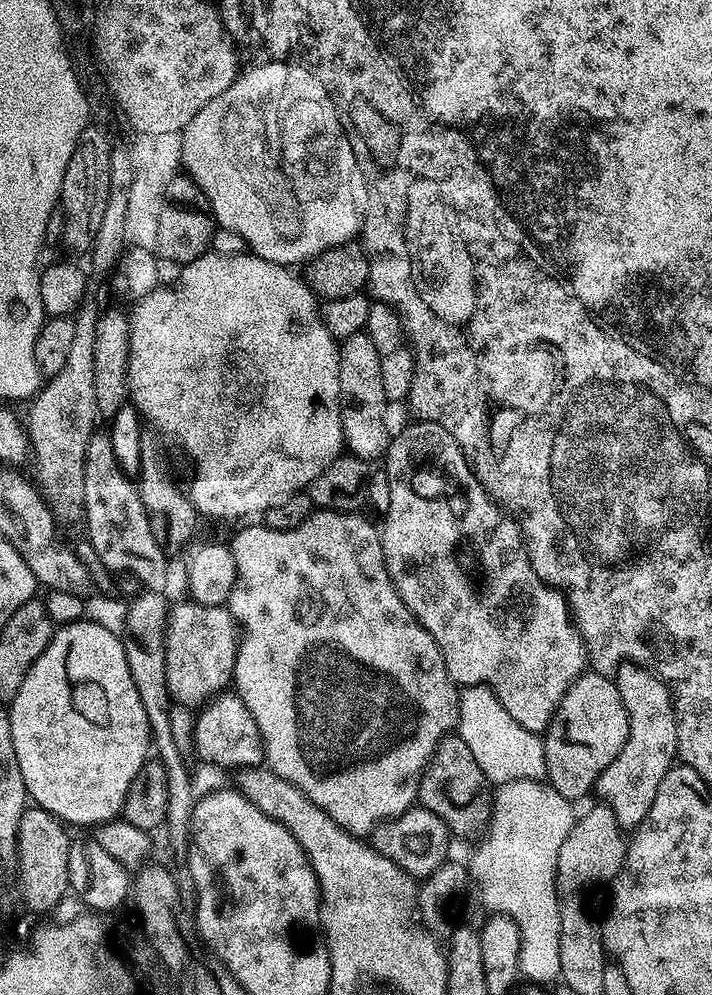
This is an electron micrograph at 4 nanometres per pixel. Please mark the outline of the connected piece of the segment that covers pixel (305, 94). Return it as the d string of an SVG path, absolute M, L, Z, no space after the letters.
M268 62L260 64L249 72L241 71L236 81L222 94L202 106L193 120L180 133L182 142L181 165L183 171L192 180L196 188L205 196L207 207L210 209L215 223L226 230L234 230L243 238L247 251L253 256L266 262L274 262L285 266L303 266L318 254L330 250L339 244L347 244L357 239L362 227L362 200L356 197L356 191L362 188L362 168L358 163L354 150L348 141L348 134L341 117L338 115L332 97L318 82L318 78L309 68L299 62Z

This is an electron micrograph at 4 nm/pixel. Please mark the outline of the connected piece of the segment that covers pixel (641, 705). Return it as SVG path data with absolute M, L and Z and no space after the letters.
M625 662L616 669L614 679L622 706L628 711L628 737L618 758L602 770L594 792L612 809L621 828L634 830L646 818L654 794L658 794L658 786L662 786L662 778L666 778L677 759L676 711L672 705L672 689L651 668Z

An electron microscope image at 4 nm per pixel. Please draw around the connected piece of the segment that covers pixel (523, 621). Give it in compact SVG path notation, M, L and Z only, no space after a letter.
M417 419L412 423L416 424L402 429L397 436L395 433L391 437L388 451L382 460L382 471L386 473L390 482L390 506L382 516L384 528L382 524L379 529L386 570L412 617L428 631L430 638L434 638L450 679L460 686L488 685L495 692L502 706L505 707L506 713L510 714L510 718L514 718L515 722L530 732L543 733L547 729L548 723L552 721L560 699L566 694L568 687L582 675L588 664L588 649L584 646L584 639L580 637L580 631L572 622L568 611L568 601L564 599L563 592L557 588L549 588L547 582L538 578L538 574L532 568L532 563L528 558L528 549L524 547L524 537L519 523L489 496L487 490L477 480L469 479L469 484L464 485L448 484L447 478L440 476L439 470L434 465L423 464L424 456L448 456L454 452L453 445L449 443L452 440L450 430L446 430L438 422L430 422L429 420Z

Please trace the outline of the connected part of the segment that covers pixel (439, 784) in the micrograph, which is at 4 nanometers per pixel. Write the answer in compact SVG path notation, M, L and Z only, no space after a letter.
M449 734L440 739L436 753L428 759L428 765L420 774L418 800L423 808L430 810L448 826L453 837L475 837L482 826L487 825L490 815L490 796L484 793L484 786L485 776L470 754L466 742L460 735Z

